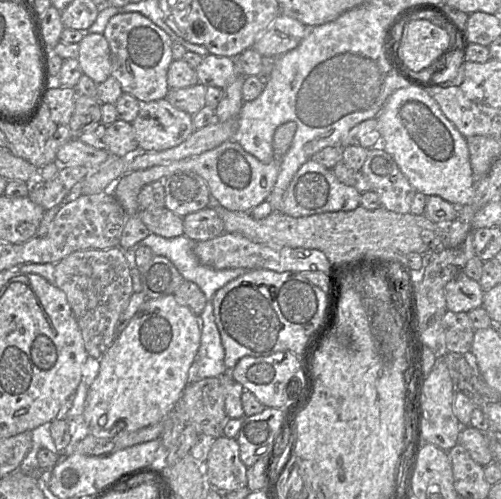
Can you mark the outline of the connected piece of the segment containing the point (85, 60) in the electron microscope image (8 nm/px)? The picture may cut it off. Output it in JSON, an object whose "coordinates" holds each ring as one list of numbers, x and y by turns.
{"coordinates":[[85,33,79,42,78,61,85,75,96,84,111,76,111,51,103,34]]}

